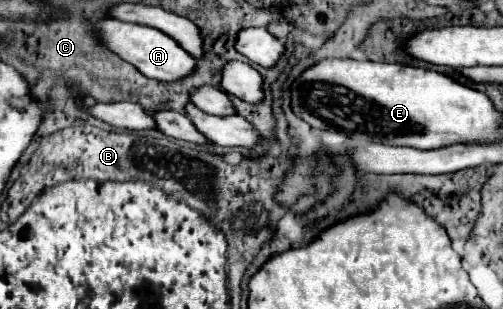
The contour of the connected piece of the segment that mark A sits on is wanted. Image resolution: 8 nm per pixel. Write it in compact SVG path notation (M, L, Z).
M106 18L98 22L98 30L100 30L102 42L112 52L122 56L122 60L134 64L148 78L154 78L160 82L176 82L196 72L196 60L176 40L172 40L164 32L156 32L156 28L146 28L140 24L126 24L116 18Z

